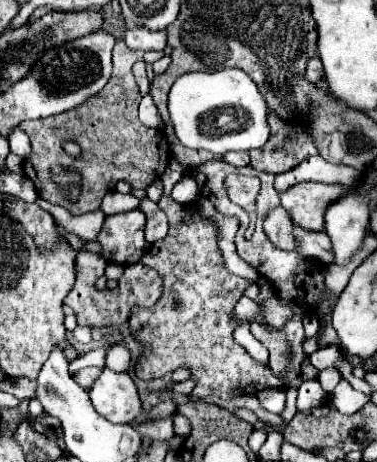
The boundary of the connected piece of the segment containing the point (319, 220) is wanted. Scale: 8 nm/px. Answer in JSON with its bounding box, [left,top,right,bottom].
[281,183,347,231]

